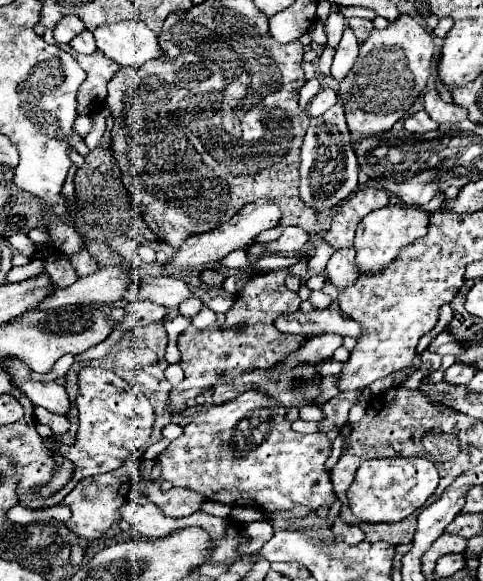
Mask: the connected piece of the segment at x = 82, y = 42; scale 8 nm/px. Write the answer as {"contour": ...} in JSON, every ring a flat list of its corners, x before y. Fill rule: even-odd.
{"contour":[[82,31,72,43,70,47,78,53,94,53,96,51,96,41,94,41,94,35,90,31]]}

